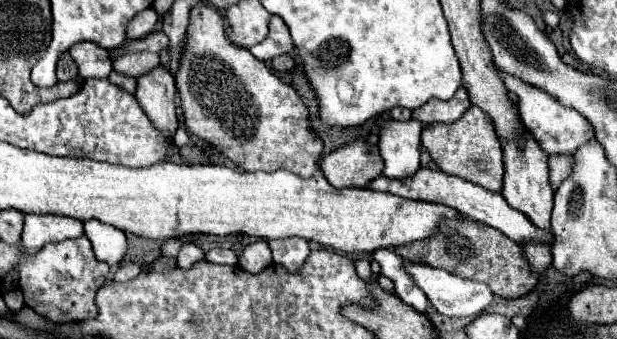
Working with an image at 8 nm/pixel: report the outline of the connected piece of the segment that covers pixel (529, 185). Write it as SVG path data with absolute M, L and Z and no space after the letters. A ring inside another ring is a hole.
M526 130L526 140L520 144L504 144L504 188L502 196L506 202L522 212L526 218L530 218L532 224L536 224L542 230L550 230L550 214L552 214L552 198L554 190L548 182L548 156L542 152L534 136Z

